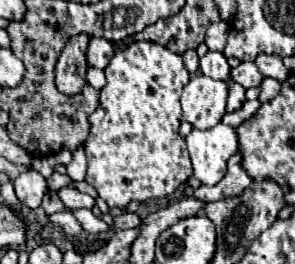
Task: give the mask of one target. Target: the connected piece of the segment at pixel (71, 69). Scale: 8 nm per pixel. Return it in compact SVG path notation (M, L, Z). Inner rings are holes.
M70 38L68 44L64 46L56 68L56 88L62 94L78 94L82 86L86 84L86 56L78 46L76 38Z

